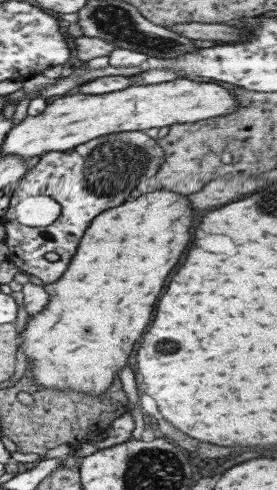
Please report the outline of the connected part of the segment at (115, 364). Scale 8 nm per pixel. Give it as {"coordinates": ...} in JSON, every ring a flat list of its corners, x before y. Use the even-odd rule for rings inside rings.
{"coordinates":[[156,190,150,193,143,193,138,197,132,199,126,199,120,205,113,208,106,208,101,214,96,215,94,219,90,220,88,227,85,227,82,237,79,239,74,255,68,262,67,268,64,273,54,282,43,285,44,293,48,295,48,304,44,310,38,312,38,314,32,314,28,317,24,331,20,333,18,347,21,347,22,353,25,355,25,373,30,373,31,378,35,384,39,386,50,388,52,390,72,390,79,394,88,394,89,396,95,396,101,394,112,382,117,381,118,372,127,364,128,355,130,355,130,349,132,349,132,343,136,339,140,339,142,331,146,329,146,325,150,323,152,319,152,309,154,309,154,303,156,303,156,297,158,293,162,291,164,287,164,281,166,277,170,275,170,271,176,267,178,259,182,257,188,241,190,241,190,225,192,225,192,209,188,199,184,195,178,195,178,193,172,193,170,190]]}

